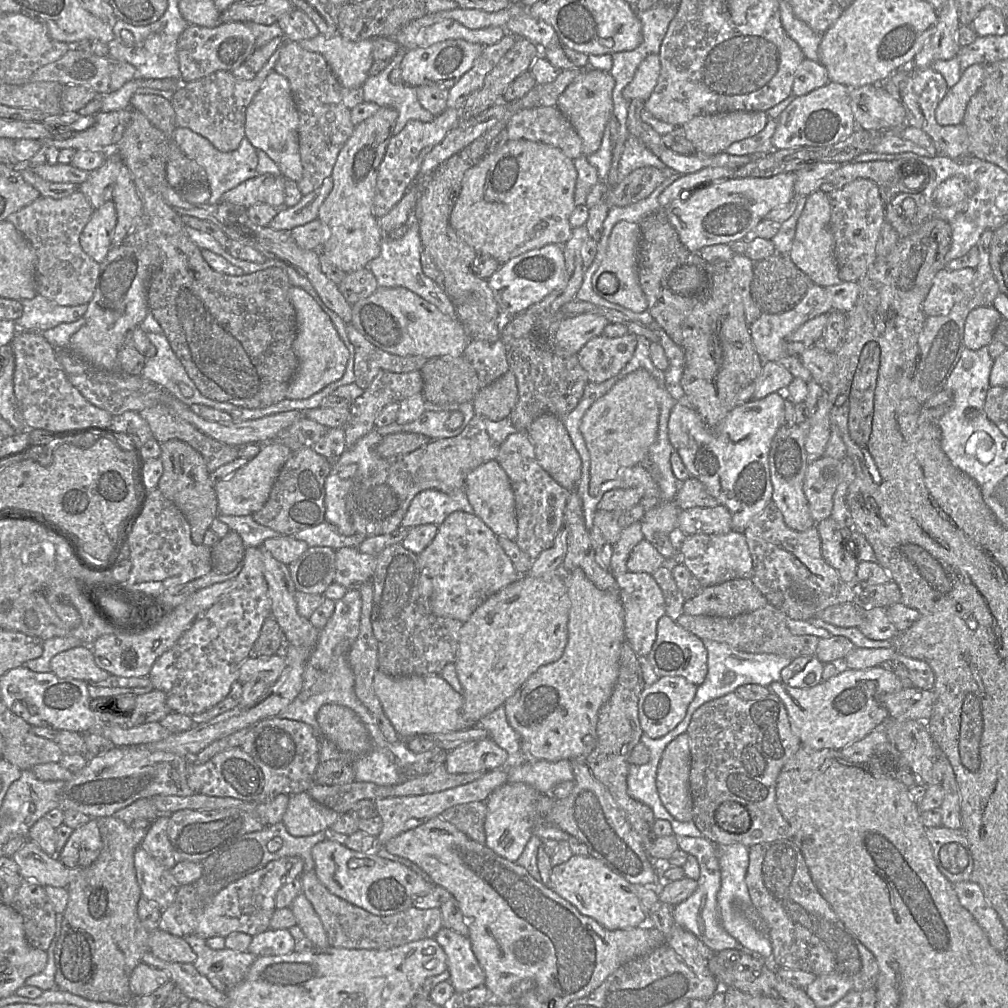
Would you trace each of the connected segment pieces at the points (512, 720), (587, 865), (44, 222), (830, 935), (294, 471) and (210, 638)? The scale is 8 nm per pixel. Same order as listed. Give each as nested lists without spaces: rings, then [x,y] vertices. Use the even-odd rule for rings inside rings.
[[[581,568],[564,575],[571,602],[564,653],[559,660],[535,671],[504,704],[510,726],[520,735],[526,761],[585,760],[595,749],[599,711],[617,682],[621,645],[626,640],[624,609],[619,596],[596,587]]]
[[[572,855],[568,861],[552,867],[548,887],[572,904],[581,914],[593,918],[607,930],[631,929],[647,923],[647,912],[632,891],[632,884],[589,855]]]
[[[77,190],[62,199],[40,196],[6,218],[36,251],[37,294],[63,306],[88,304],[92,299],[100,263],[84,252],[80,245],[80,234],[94,211],[85,195]]]
[[[792,839],[759,843],[749,847],[745,877],[753,905],[767,923],[772,947],[771,965],[810,972],[816,976],[835,973],[848,980],[852,990],[875,989],[879,967],[873,953],[849,932],[812,881],[805,859]]]
[[[312,447],[291,451],[291,454],[271,489],[264,507],[252,514],[260,525],[281,535],[295,533],[325,521],[325,481],[331,471],[331,461],[316,453]]]
[[[248,547],[245,549],[244,560],[242,570],[239,575],[233,579],[233,584],[230,590],[224,593],[202,616],[200,616],[193,625],[182,634],[178,641],[173,645],[173,647],[163,653],[154,662],[148,678],[151,681],[154,689],[162,691],[166,694],[166,703],[172,712],[185,714],[188,716],[193,716],[194,714],[200,714],[205,712],[223,699],[229,694],[232,684],[238,681],[239,670],[242,663],[252,655],[252,648],[254,643],[260,635],[261,628],[264,621],[271,615],[271,600],[268,593],[268,585],[264,577],[264,564],[262,560],[262,553],[259,547]]]

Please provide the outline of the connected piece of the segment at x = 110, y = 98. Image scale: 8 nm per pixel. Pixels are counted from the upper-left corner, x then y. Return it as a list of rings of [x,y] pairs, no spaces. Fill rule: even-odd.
[[[136,78],[126,82],[118,90],[99,95],[102,101],[101,112],[112,112],[131,108],[130,99],[137,93],[137,88],[154,88],[164,91],[178,90],[178,85],[175,81],[179,78],[162,78],[162,79],[145,79]]]

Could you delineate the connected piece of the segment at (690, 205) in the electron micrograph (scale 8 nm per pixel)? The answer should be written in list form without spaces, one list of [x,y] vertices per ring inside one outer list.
[[[794,172],[780,173],[771,177],[731,177],[725,180],[702,185],[684,196],[673,200],[665,209],[670,224],[677,231],[680,241],[693,253],[704,247],[716,244],[729,244],[743,239],[745,234],[754,228],[768,212],[782,206],[795,198]]]

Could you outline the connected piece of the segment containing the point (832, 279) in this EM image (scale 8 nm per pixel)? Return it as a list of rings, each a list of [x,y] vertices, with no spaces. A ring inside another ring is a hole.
[[[818,189],[808,195],[797,221],[792,247],[788,253],[793,263],[810,278],[812,283],[823,288],[841,282],[834,256],[833,236],[829,228],[830,215],[831,208],[826,193]]]

